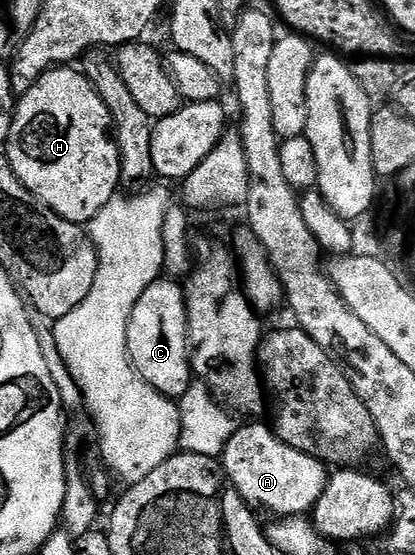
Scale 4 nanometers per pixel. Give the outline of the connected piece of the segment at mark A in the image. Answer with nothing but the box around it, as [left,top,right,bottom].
[220,422,331,517]

